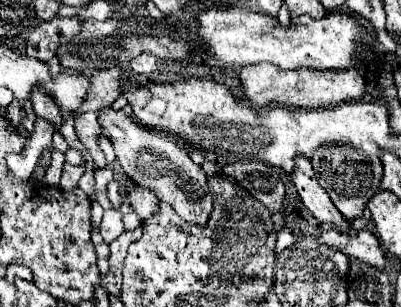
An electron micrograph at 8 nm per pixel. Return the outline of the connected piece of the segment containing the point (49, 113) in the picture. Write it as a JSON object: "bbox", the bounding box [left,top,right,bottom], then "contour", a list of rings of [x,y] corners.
{"bbox":[31,89,63,131],"contour":[[[35,89],[33,95],[31,95],[31,103],[33,103],[33,111],[35,111],[37,117],[49,119],[49,121],[55,125],[57,131],[61,129],[61,125],[63,125],[61,111],[59,111],[59,107],[55,105],[55,101],[53,101],[49,95],[45,95],[43,91]]]}

